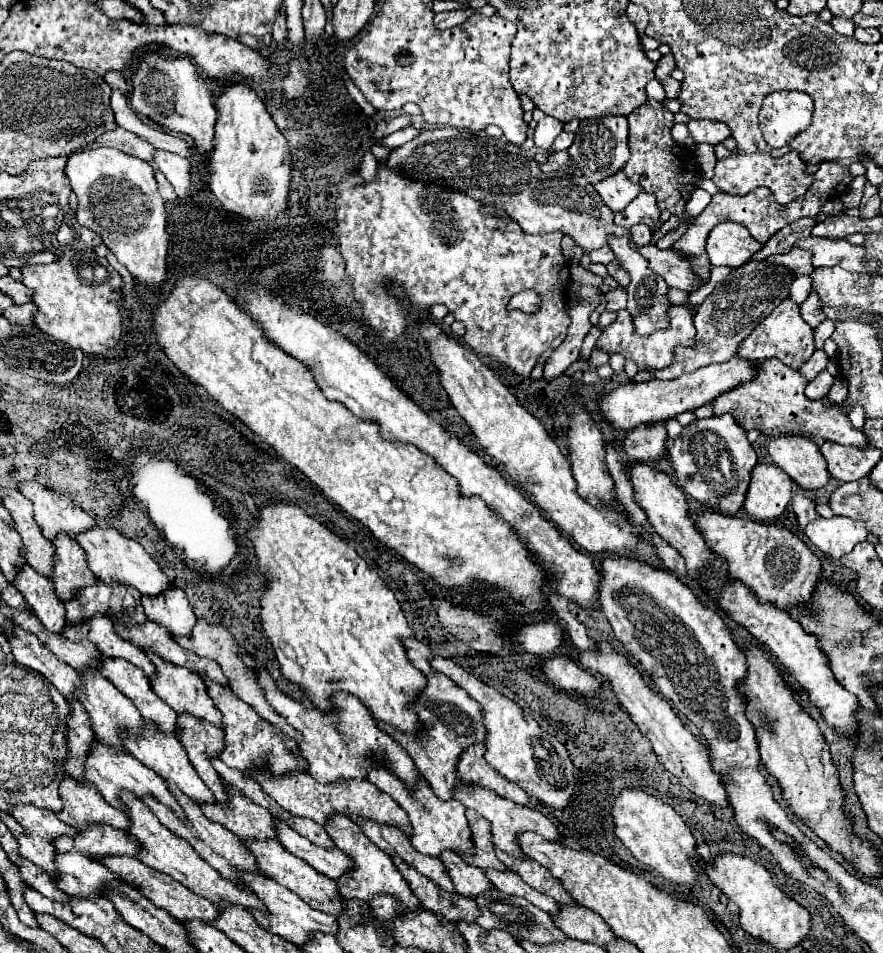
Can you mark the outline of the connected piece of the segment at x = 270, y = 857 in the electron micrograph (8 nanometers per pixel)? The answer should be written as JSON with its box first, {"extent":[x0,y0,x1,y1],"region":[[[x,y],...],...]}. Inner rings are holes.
{"extent":[245,840,343,916],"region":[[[267,840],[267,842],[245,842],[247,848],[255,854],[263,874],[267,874],[269,878],[277,880],[281,886],[289,888],[291,892],[295,892],[301,900],[305,900],[311,908],[317,908],[319,912],[325,912],[325,914],[331,914],[331,916],[337,916],[343,912],[343,898],[339,894],[339,888],[337,888],[337,882],[315,872],[309,864],[305,864],[303,860],[291,856],[277,840]]]}

